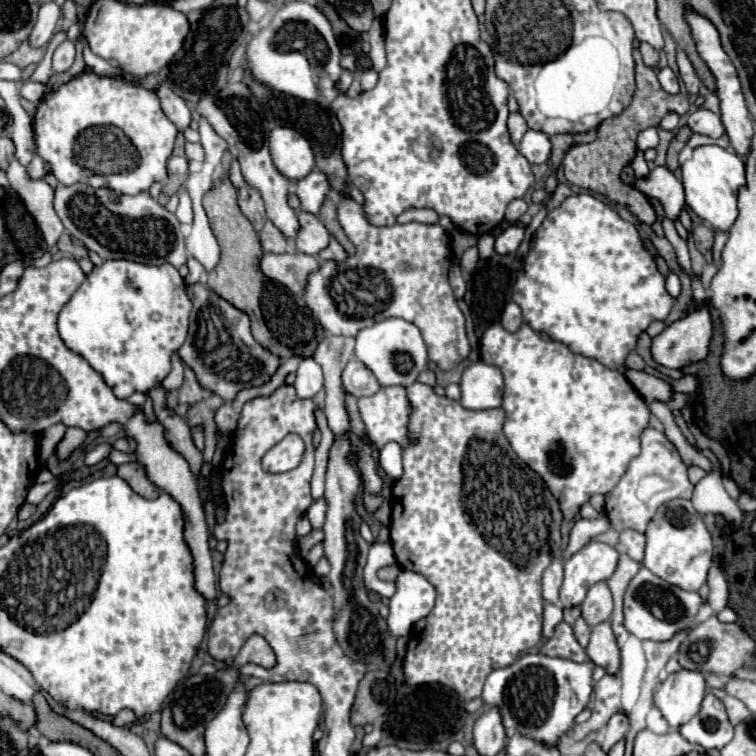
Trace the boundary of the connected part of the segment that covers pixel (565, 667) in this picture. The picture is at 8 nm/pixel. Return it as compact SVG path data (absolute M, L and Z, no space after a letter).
M529 653L521 655L513 665L495 669L487 679L483 687L483 701L487 705L497 705L501 709L501 717L505 721L505 727L517 733L525 733L525 737L537 737L537 741L545 741L545 745L557 745L559 737L573 725L573 719L587 707L593 691L593 661L567 661L567 659L549 659L541 653Z

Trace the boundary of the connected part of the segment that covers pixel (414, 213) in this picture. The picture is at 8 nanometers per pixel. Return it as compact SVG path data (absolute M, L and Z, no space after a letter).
M407 209L397 217L397 221L399 223L417 221L417 223L425 223L425 225L435 225L435 223L439 223L439 215L433 209Z

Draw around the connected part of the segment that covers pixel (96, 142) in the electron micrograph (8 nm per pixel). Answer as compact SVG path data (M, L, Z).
M85 71L45 95L33 117L33 133L35 153L45 161L61 185L87 183L95 189L107 187L117 195L137 195L147 191L155 181L167 179L167 159L173 153L177 127L165 117L155 91L135 81L101 77L93 71Z

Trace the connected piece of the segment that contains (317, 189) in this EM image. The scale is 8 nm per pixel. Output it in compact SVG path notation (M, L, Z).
M313 169L305 179L301 179L297 185L295 185L295 193L301 201L299 205L299 211L307 211L307 213L319 213L323 201L325 201L325 195L329 191L329 181L327 177Z

